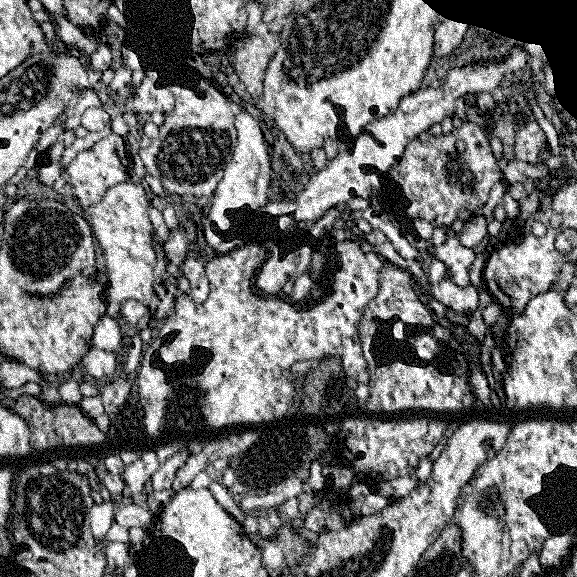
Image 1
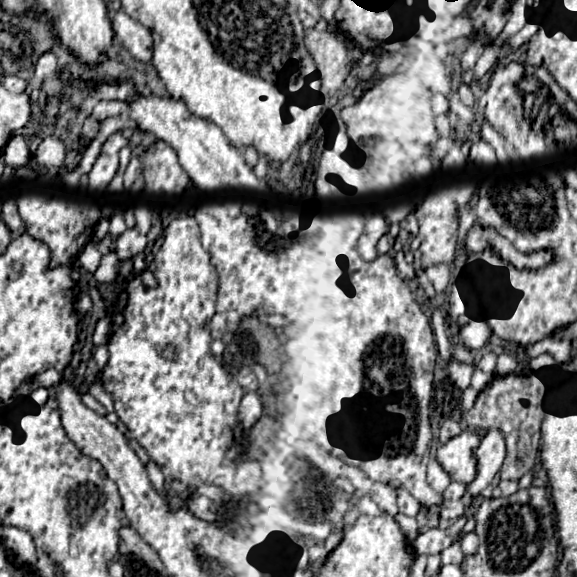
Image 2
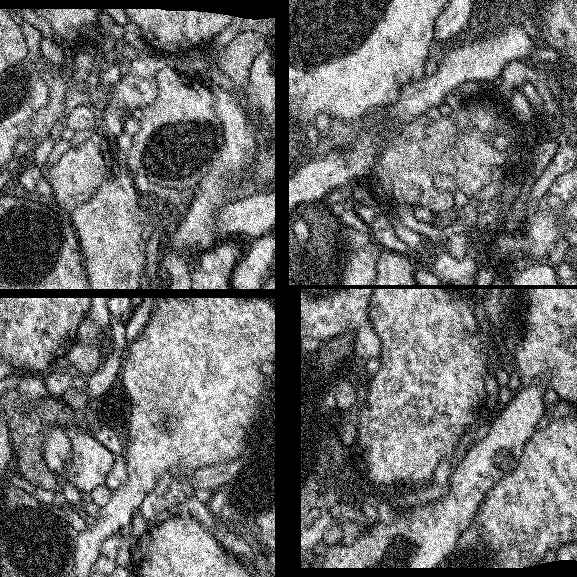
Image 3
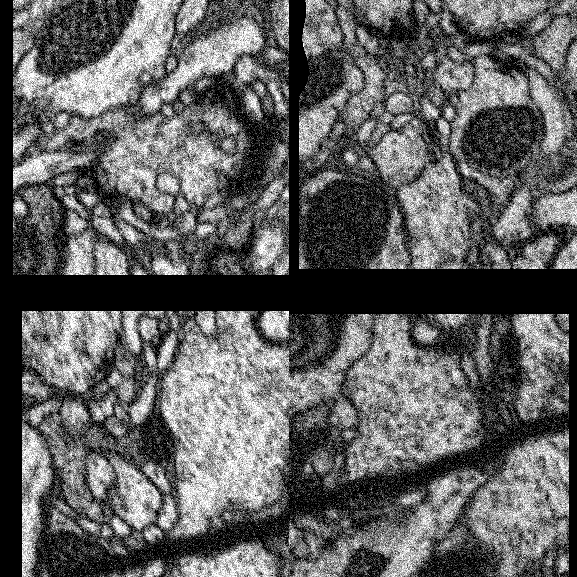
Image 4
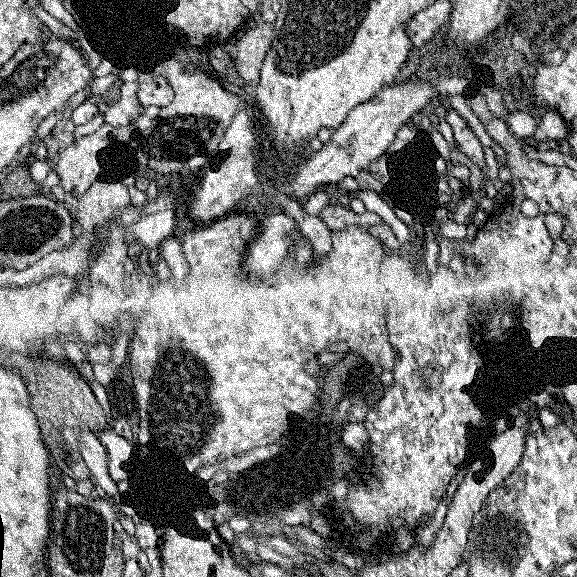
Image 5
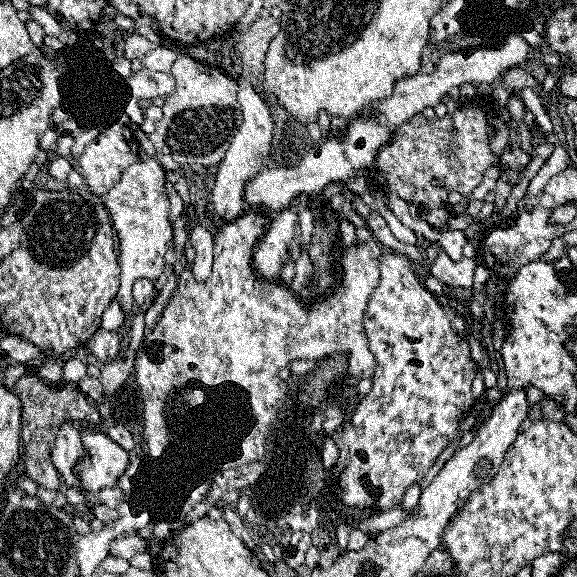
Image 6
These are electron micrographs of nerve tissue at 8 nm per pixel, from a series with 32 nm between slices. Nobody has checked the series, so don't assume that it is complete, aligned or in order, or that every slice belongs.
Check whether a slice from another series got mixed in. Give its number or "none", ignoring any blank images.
none

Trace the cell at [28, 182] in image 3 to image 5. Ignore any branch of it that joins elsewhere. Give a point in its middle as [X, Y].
[39, 169]

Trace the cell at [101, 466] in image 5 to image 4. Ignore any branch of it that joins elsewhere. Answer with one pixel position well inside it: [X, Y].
[100, 472]

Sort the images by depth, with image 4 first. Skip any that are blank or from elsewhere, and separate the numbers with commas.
4, 3, 6, 1, 2, 5

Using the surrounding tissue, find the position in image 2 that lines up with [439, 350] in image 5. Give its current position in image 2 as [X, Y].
[160, 326]

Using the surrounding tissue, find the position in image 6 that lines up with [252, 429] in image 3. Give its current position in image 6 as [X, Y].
[268, 434]

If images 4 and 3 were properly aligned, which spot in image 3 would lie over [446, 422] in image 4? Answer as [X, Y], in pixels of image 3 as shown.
[456, 363]

